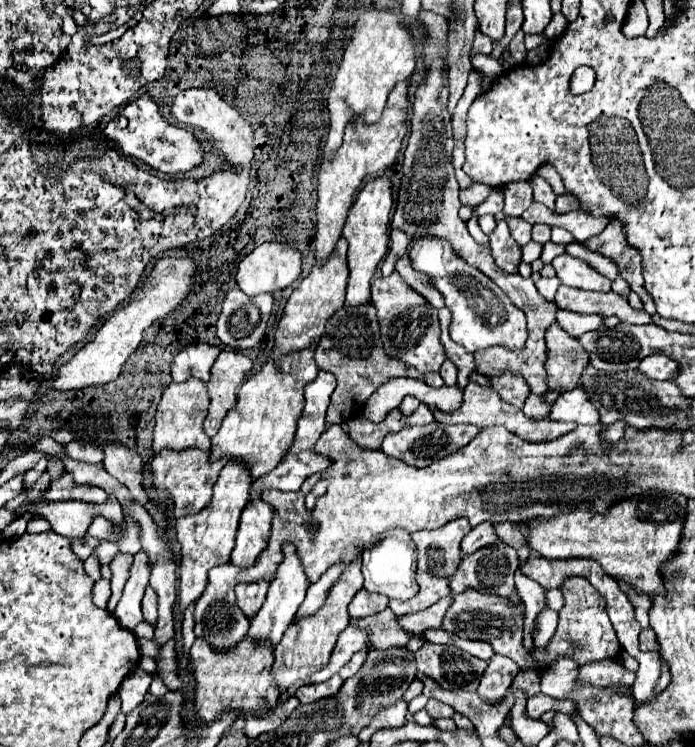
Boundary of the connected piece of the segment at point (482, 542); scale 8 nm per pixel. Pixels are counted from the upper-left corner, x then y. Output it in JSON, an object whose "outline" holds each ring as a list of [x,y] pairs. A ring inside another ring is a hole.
{"outline":[[[481,523],[477,525],[475,529],[471,529],[463,541],[461,541],[461,553],[463,555],[471,555],[475,553],[477,549],[481,547],[487,547],[491,543],[497,541],[497,535],[495,535],[495,527],[491,523]]]}

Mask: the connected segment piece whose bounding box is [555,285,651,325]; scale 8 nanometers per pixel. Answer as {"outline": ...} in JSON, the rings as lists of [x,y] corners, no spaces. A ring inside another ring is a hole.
{"outline":[[[561,285],[555,295],[555,305],[559,309],[569,309],[575,313],[597,313],[603,317],[615,315],[619,321],[635,323],[635,325],[651,323],[651,317],[647,311],[631,309],[627,299],[621,295],[615,295],[612,290],[611,293],[593,293],[593,291]]]}

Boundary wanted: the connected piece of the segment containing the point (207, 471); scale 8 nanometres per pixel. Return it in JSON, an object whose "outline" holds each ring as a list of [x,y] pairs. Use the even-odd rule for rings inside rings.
{"outline":[[[163,449],[163,453],[155,455],[151,463],[151,471],[155,475],[155,489],[157,493],[171,495],[171,501],[175,505],[173,509],[175,517],[195,515],[211,501],[213,485],[227,461],[211,461],[209,457],[211,457],[209,451],[199,451],[199,449],[183,449],[179,453],[171,453],[171,449]]]}

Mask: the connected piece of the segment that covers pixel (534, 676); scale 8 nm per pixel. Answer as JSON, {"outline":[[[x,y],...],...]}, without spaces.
{"outline":[[[521,673],[521,675],[517,675],[511,689],[521,689],[529,695],[539,693],[539,673]]]}

